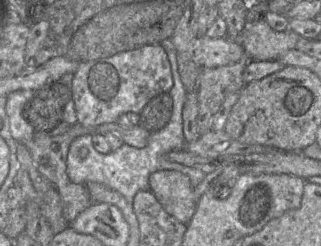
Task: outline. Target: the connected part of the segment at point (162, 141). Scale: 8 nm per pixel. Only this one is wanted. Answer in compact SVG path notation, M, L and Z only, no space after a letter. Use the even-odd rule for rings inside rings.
M170 38L162 41L161 45L167 53L173 78L173 86L168 92L173 100L172 115L168 124L161 130L151 132L145 147L136 148L124 143L120 148L112 150L108 154L102 154L94 148L92 135L85 134L79 136L71 143L66 160L67 175L73 183L84 185L88 182L97 182L104 184L121 193L127 202L132 204L134 196L138 191L149 190L149 176L153 172L160 170L179 171L189 177L194 187L203 180L205 173L199 169L172 162L168 158L169 152L184 150L186 145L183 135L182 109L187 92L178 72L176 50ZM82 148L87 148L89 150L88 156L83 159L79 156L79 151Z

